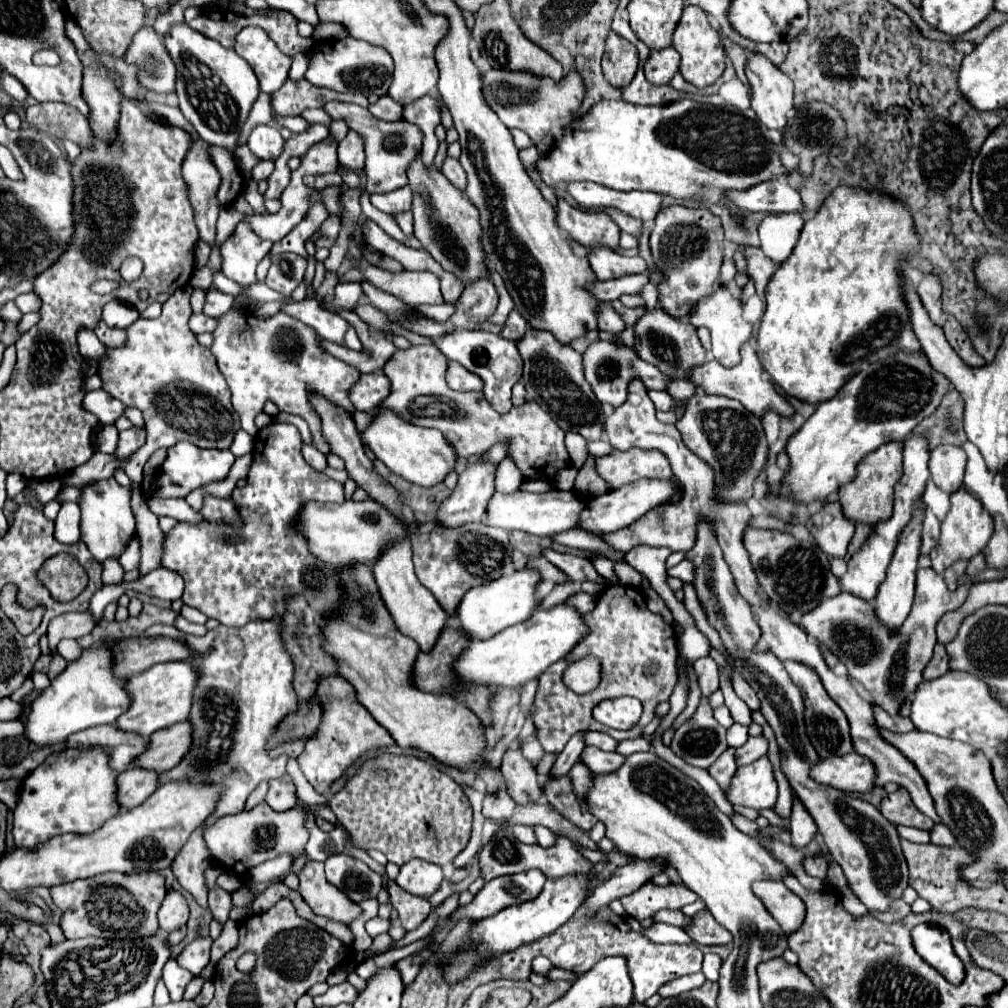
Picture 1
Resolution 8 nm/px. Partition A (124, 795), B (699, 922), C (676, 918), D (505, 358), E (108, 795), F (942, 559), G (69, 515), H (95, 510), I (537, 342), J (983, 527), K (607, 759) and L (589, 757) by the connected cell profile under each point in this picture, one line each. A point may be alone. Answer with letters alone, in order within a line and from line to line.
A
B
C
D
E
F J
G
H
I
K L

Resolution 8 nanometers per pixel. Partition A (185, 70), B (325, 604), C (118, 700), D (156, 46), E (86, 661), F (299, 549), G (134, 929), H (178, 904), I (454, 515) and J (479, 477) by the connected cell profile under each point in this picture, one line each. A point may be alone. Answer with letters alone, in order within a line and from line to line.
A
B F
C E
D
G
H
I J

